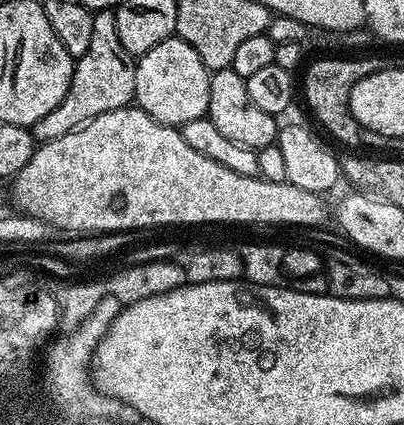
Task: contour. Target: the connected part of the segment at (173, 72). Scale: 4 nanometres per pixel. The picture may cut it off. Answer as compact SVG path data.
M173 37L154 45L154 49L136 59L134 103L160 123L179 129L186 121L207 116L211 80L212 76L202 57L194 53L194 49L185 39Z

